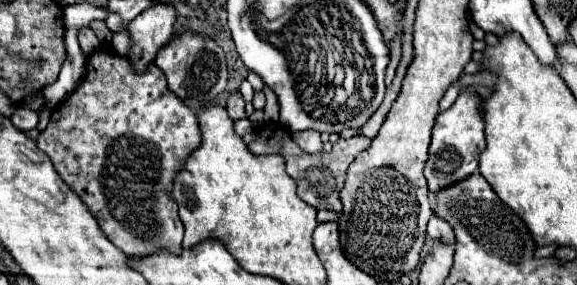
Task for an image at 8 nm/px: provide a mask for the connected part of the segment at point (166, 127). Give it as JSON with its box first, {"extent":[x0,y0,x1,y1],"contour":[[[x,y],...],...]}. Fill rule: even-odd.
{"extent":[36,49,200,257],"contour":[[[100,49],[88,57],[82,85],[52,111],[48,127],[36,139],[36,147],[50,157],[58,175],[88,205],[100,229],[118,249],[128,257],[148,257],[156,249],[170,249],[170,253],[182,249],[184,225],[172,199],[172,181],[200,141],[196,113],[172,97],[164,73],[154,63],[144,73],[134,73],[124,57]]]}

